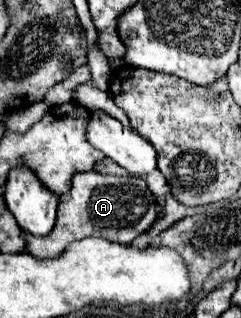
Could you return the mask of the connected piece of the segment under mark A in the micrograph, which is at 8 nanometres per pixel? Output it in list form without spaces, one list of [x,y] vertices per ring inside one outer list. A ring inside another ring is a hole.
[[[78,172],[72,178],[72,188],[60,196],[60,204],[58,204],[58,220],[54,230],[48,236],[30,236],[24,232],[24,238],[28,242],[28,250],[30,254],[34,254],[36,258],[58,258],[72,242],[88,238],[88,236],[98,236],[104,240],[112,240],[112,242],[122,242],[122,244],[130,244],[136,236],[144,234],[156,220],[156,198],[152,196],[152,192],[148,190],[148,184],[142,178],[136,176],[102,176],[96,172]]]

